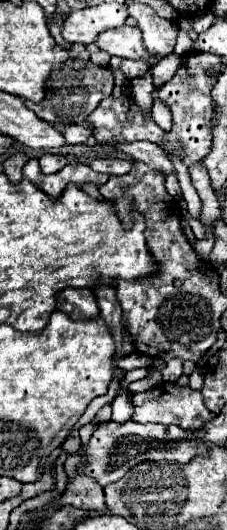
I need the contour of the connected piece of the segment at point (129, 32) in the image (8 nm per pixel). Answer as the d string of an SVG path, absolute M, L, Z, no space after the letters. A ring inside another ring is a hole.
M120 25L102 31L96 37L96 45L116 57L126 57L126 59L144 59L148 65L156 63L156 57L152 57L144 45L142 45L142 33L138 27L130 25Z

